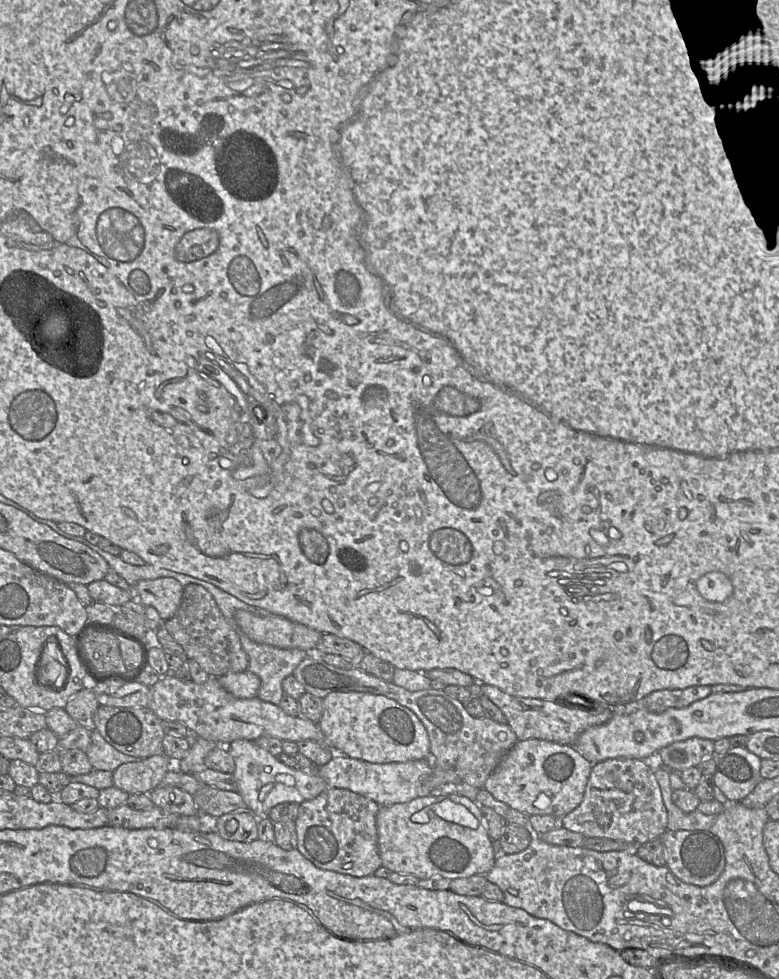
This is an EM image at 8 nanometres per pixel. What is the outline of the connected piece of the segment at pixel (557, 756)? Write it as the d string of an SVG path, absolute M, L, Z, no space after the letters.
M542 739L518 740L488 776L483 788L525 815L561 818L582 802L591 769L592 764L573 745Z

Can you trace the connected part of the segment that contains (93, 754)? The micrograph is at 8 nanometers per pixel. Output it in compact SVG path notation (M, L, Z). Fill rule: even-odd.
M93 728L91 729L91 743L85 753L93 769L102 771L114 772L120 765L138 759L118 751Z

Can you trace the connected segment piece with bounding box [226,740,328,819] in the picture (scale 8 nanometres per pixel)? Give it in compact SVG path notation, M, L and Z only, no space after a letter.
M235 740L226 747L235 762L233 777L237 792L242 796L247 809L258 819L268 817L270 810L278 804L301 804L316 798L328 788L320 776L287 767L277 757L260 748L255 741Z

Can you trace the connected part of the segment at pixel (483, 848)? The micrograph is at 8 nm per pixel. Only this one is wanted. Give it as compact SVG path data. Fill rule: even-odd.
M450 789L432 791L409 802L380 806L376 815L378 850L382 866L391 872L414 875L417 879L441 876L449 880L473 875L486 875L494 866L497 845L491 840L480 806Z

